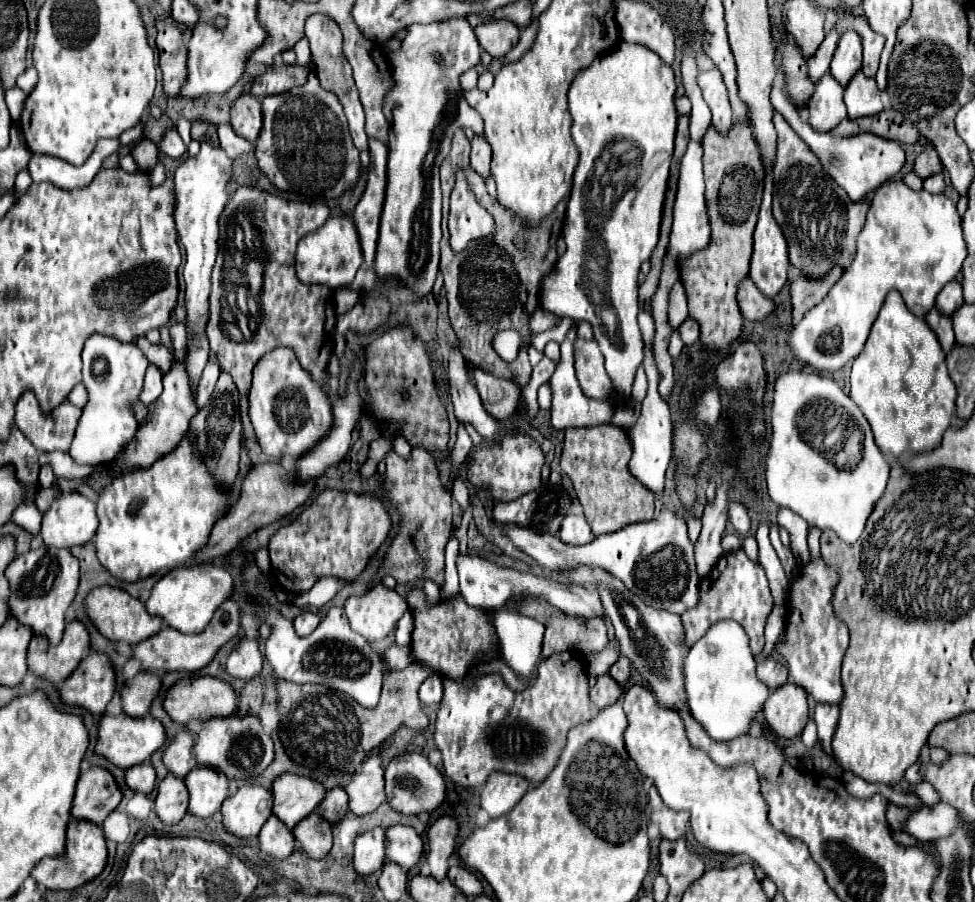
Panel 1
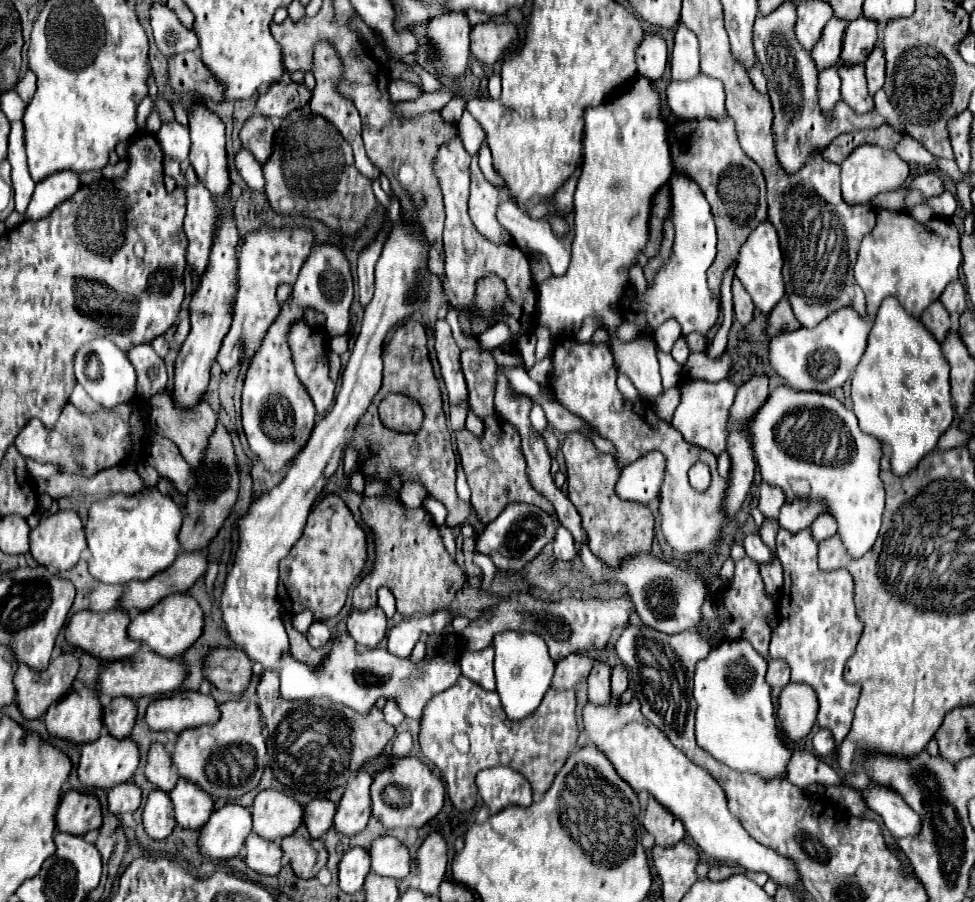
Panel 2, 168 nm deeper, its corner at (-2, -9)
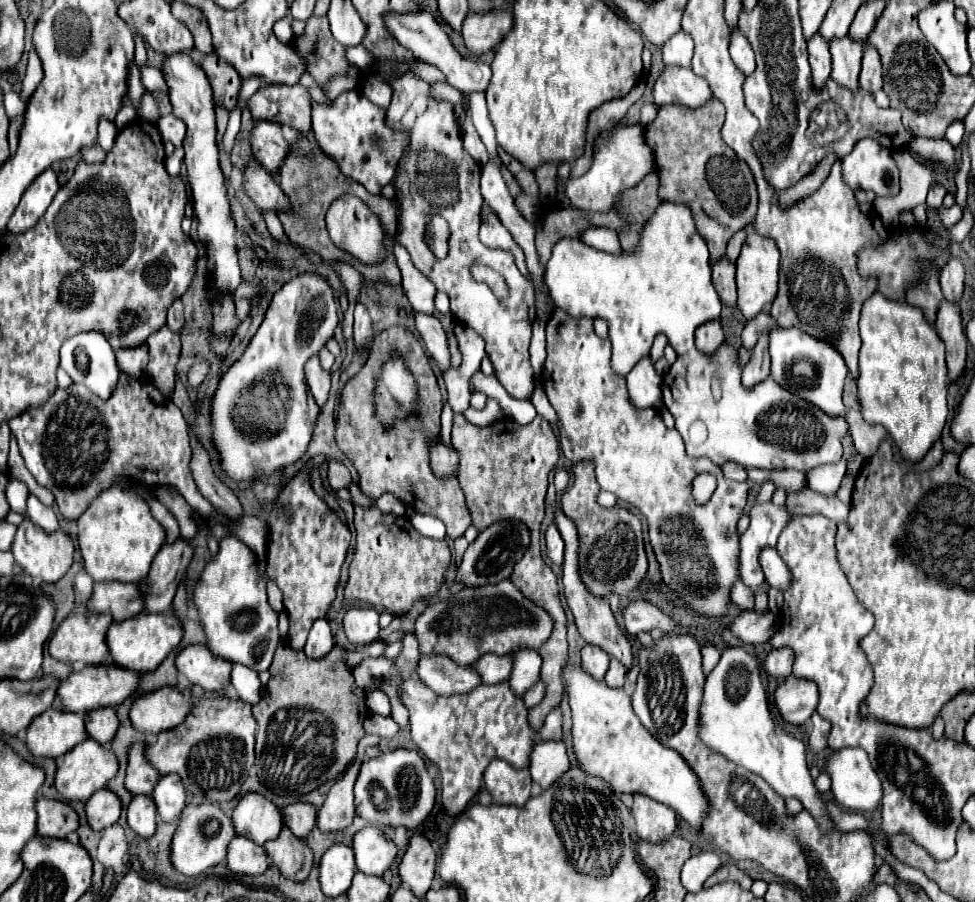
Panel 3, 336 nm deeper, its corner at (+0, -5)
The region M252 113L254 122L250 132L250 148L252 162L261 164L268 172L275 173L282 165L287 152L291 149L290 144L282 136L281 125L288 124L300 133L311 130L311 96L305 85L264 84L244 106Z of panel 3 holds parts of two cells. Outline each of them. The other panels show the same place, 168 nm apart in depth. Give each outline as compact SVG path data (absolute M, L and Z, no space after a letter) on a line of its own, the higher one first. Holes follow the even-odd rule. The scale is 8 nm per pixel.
M264 84L244 106L257 119L288 124L300 133L311 130L311 96L305 85Z
M257 119L250 132L252 162L261 164L268 172L275 173L282 165L290 144L282 136L281 125L270 120Z

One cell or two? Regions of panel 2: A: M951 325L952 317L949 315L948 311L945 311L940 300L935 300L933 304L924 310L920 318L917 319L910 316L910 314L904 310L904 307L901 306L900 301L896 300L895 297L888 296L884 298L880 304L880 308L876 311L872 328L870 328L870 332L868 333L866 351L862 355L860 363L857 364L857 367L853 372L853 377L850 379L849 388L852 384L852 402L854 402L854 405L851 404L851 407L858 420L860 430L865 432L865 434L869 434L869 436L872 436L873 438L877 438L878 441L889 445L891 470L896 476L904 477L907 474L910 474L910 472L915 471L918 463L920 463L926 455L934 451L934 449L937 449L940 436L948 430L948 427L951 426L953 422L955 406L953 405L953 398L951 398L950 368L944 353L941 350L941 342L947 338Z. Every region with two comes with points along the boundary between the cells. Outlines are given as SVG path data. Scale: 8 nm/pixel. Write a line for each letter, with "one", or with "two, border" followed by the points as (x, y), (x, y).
A: two, border (919, 318), (920, 322), (940, 343)

